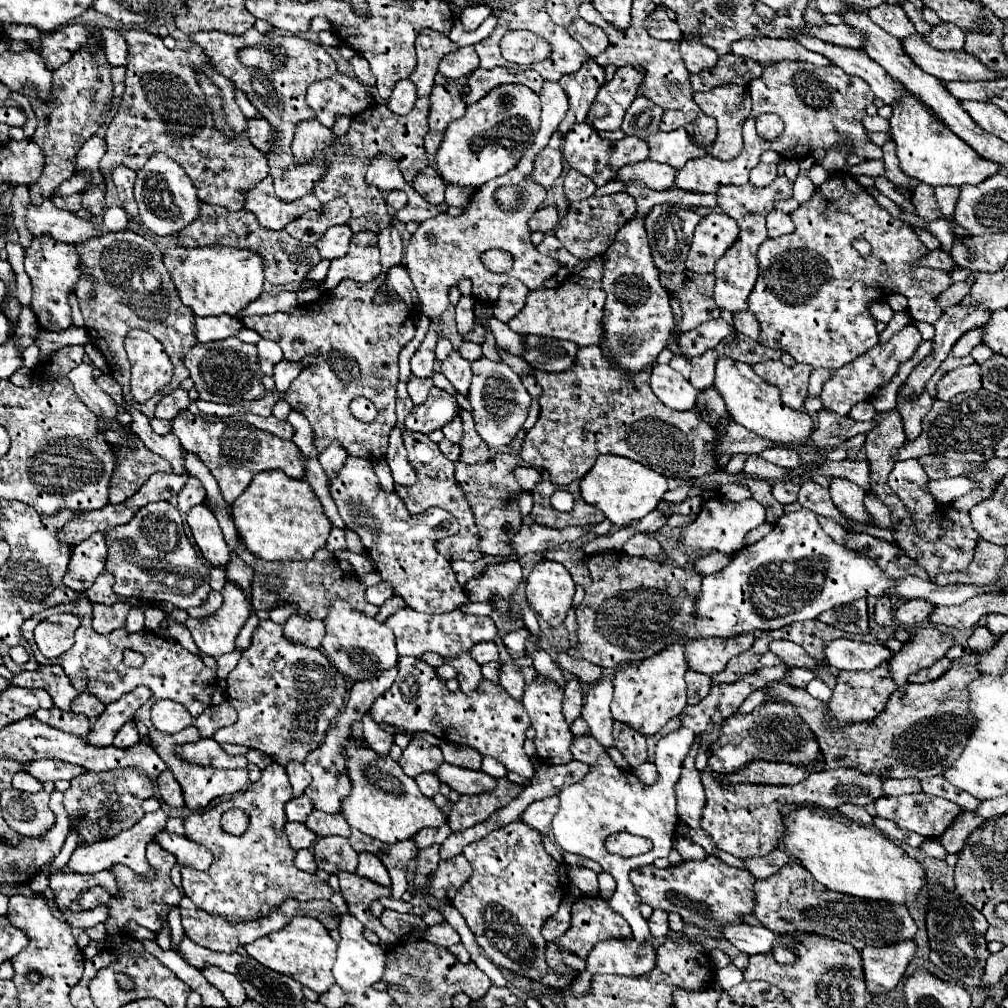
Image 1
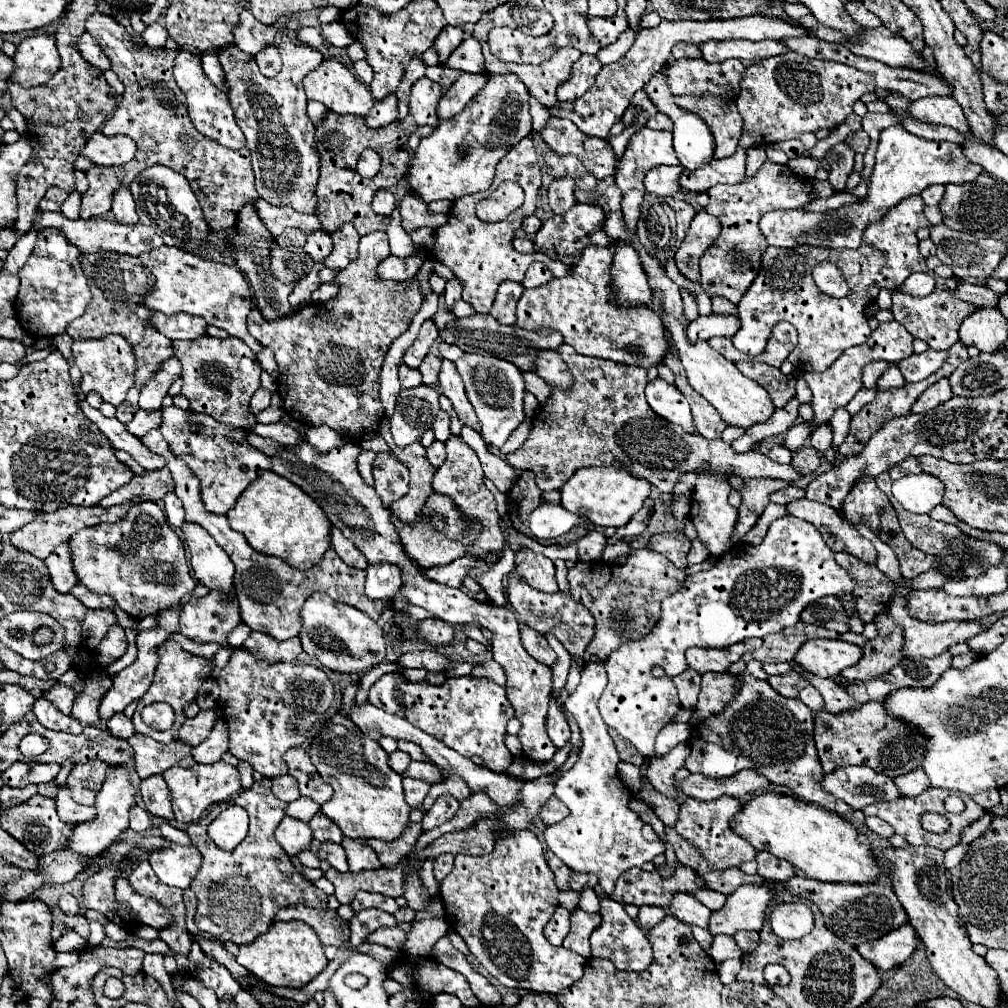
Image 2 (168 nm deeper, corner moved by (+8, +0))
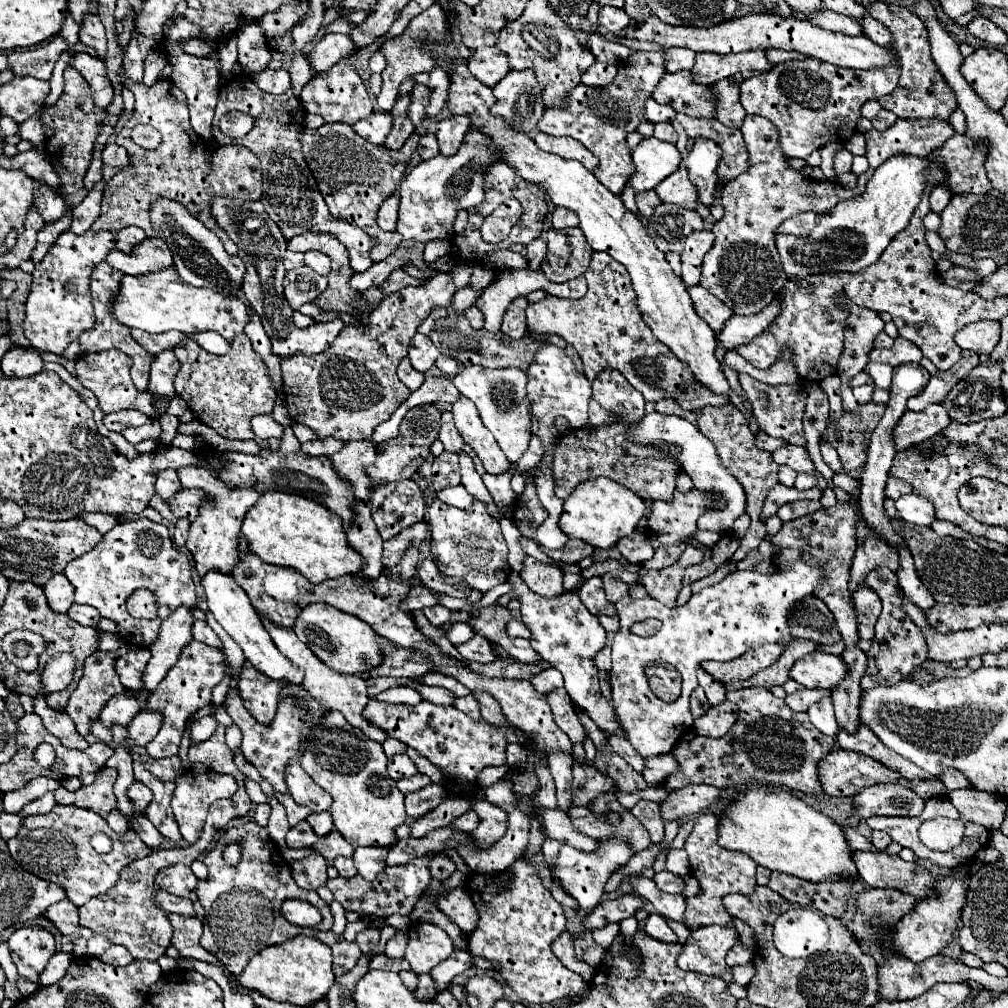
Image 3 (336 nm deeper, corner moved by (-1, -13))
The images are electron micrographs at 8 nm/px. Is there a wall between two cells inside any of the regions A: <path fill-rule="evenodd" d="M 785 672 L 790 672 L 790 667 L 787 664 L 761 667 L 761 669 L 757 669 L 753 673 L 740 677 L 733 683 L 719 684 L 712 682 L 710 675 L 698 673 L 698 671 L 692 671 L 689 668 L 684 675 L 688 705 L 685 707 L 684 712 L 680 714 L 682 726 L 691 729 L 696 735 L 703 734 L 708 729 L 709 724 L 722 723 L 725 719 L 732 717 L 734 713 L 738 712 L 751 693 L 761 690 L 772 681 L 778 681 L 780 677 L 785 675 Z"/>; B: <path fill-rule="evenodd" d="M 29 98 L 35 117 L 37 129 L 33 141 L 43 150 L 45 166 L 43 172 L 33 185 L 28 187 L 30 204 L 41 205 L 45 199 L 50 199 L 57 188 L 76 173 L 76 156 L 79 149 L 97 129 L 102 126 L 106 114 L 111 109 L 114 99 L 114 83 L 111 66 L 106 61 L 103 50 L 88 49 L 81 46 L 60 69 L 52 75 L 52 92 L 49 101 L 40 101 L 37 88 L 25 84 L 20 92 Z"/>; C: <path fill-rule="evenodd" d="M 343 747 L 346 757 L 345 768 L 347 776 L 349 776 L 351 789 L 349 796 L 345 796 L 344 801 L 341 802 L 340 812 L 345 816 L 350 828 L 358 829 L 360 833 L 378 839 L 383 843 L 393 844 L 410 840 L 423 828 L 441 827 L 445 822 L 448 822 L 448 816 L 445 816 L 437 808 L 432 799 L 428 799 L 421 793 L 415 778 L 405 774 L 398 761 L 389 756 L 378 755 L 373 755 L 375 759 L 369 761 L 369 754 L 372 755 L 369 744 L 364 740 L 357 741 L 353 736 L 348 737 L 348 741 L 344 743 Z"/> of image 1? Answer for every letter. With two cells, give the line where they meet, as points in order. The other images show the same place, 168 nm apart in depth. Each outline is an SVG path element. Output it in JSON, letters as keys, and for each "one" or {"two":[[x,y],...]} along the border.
{"A":{"two":[[712,682],[708,693],[700,701],[688,705]]},"B":"one","C":"one"}

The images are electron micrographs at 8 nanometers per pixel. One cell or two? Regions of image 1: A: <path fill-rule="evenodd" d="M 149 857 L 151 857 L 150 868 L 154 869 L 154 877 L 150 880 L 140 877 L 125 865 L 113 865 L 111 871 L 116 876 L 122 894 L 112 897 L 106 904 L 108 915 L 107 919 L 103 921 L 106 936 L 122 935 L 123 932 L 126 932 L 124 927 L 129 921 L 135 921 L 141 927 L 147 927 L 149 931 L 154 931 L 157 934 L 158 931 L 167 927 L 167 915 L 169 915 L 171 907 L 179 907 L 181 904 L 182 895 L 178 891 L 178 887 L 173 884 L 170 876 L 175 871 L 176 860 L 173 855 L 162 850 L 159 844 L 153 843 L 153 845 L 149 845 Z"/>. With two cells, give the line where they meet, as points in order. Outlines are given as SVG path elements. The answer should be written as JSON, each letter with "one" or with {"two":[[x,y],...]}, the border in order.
{"A":"one"}

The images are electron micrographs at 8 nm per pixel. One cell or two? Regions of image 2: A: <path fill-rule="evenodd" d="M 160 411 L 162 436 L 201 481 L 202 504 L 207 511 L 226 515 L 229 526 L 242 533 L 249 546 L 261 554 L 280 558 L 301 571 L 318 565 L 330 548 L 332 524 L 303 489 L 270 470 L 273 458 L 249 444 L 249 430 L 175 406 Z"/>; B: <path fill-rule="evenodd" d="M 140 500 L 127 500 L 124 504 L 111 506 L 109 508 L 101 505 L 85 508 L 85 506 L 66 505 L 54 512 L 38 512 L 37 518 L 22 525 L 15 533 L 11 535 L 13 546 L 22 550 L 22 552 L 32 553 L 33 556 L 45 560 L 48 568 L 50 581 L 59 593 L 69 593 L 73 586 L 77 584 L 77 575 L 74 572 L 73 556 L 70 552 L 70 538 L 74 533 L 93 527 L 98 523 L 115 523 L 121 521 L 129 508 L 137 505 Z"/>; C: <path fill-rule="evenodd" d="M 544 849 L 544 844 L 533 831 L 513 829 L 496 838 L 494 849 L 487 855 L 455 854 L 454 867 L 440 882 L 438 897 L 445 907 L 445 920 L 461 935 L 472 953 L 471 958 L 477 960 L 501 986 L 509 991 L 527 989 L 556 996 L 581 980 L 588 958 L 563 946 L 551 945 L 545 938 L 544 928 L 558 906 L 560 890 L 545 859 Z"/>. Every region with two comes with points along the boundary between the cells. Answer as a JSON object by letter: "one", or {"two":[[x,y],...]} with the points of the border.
{"A":{"two":[[269,470],[264,469],[240,493],[226,514]]},"B":{"two":[[69,542],[61,542],[43,559]]},"C":"one"}

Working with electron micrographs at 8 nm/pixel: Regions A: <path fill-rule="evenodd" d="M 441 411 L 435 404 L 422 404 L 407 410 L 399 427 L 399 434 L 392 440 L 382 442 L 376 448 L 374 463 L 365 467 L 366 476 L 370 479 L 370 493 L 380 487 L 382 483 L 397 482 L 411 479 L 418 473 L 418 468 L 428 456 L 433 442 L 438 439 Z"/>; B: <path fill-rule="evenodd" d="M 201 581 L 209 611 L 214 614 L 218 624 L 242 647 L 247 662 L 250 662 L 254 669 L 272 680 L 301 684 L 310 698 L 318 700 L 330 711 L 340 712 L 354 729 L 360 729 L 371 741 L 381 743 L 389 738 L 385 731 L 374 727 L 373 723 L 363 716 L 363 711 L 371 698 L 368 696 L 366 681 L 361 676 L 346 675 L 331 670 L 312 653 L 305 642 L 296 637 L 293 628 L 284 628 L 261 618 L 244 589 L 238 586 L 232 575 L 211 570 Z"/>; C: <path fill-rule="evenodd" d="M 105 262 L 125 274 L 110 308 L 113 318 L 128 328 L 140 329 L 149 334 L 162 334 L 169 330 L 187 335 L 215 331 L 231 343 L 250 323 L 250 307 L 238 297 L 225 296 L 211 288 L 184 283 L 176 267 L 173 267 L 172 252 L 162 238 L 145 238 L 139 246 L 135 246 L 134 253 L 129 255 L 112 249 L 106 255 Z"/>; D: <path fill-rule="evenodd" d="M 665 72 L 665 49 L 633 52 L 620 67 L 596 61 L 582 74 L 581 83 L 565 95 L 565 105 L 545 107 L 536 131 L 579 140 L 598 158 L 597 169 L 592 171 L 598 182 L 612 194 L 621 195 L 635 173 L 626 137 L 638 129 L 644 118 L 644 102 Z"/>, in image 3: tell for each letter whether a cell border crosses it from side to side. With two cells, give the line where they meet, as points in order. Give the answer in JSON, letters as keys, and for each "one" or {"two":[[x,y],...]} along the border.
{"A":"one","B":{"two":[[262,618],[263,627],[273,644],[302,670],[303,679],[301,684]]},"C":{"two":[[172,267],[165,267],[149,273],[125,275]]},"D":{"two":[[618,67],[613,79],[605,85],[592,86],[580,83]]}}

